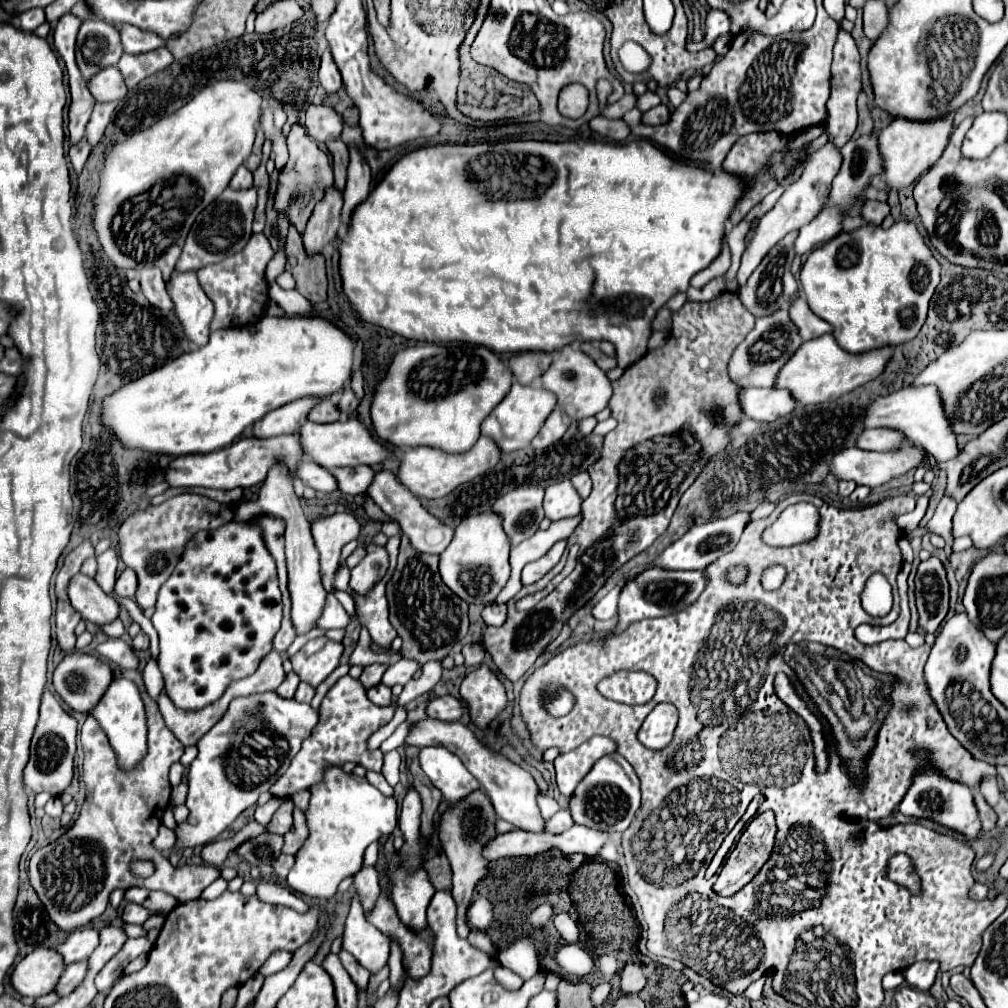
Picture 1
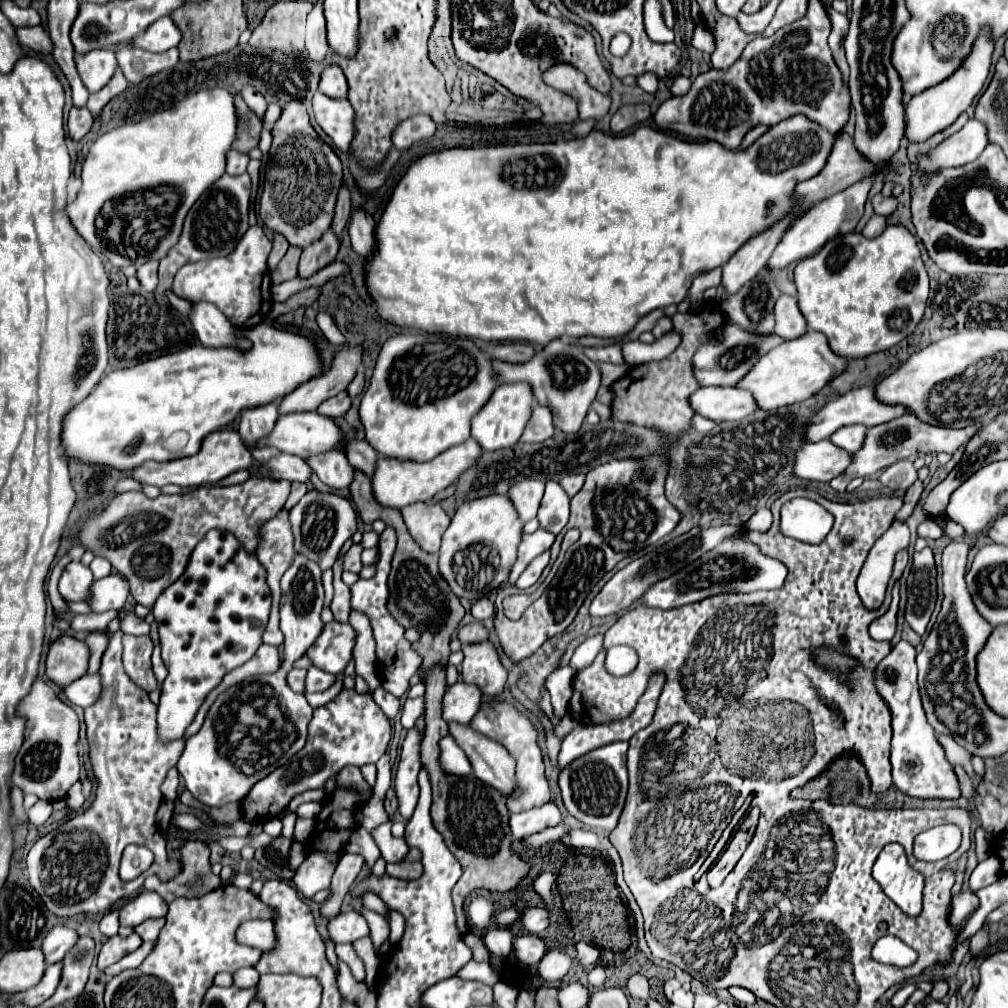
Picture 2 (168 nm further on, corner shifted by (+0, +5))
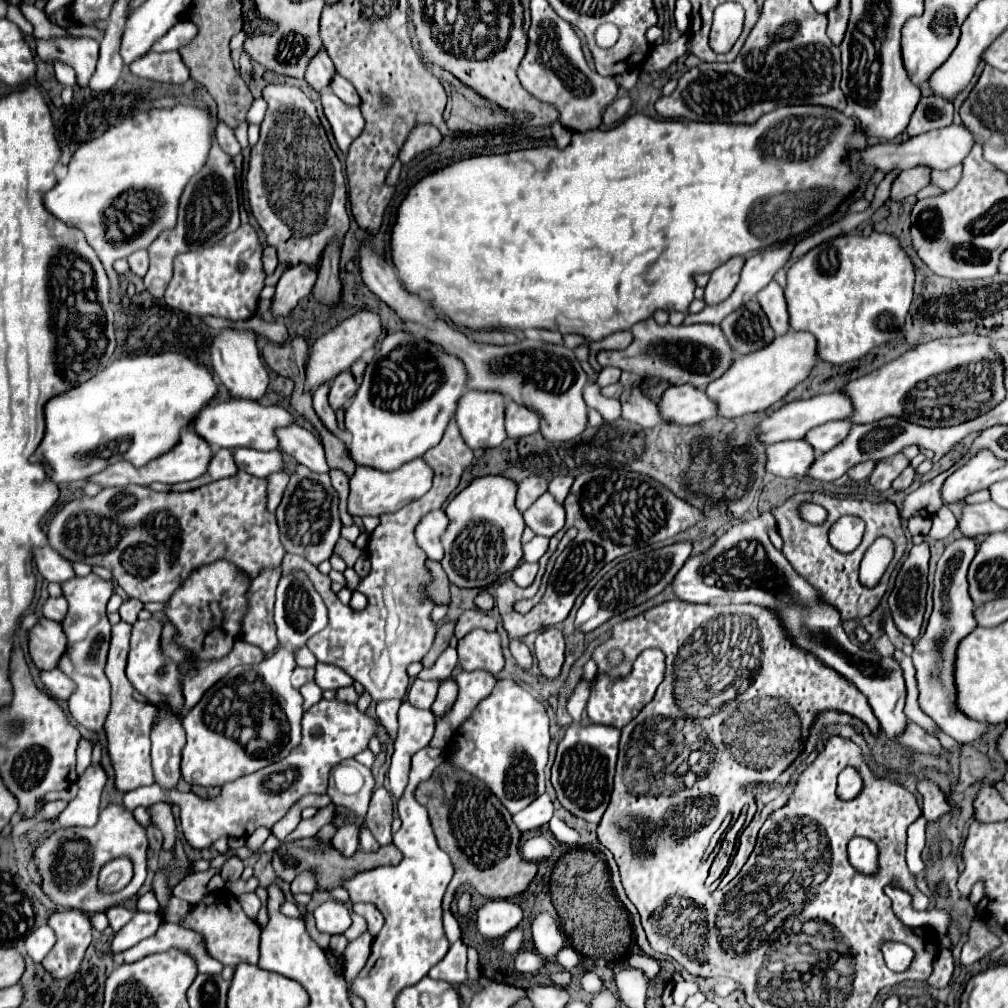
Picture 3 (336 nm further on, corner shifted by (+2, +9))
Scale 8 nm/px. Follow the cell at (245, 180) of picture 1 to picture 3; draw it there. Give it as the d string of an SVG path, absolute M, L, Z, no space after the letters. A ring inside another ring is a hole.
M220 122L218 130L216 130L216 138L218 138L220 148L222 148L228 156L236 156L236 154L240 154L240 144L238 144L234 132L232 132L224 122Z

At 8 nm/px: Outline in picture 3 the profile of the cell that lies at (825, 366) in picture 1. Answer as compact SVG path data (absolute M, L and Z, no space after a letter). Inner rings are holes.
M790 330L784 336L776 336L772 340L772 344L768 344L768 348L764 348L760 352L752 352L748 356L738 356L738 360L734 360L734 364L728 368L728 372L724 372L718 380L708 384L706 394L718 402L718 416L736 418L736 416L750 414L750 412L762 412L762 410L770 408L772 404L776 404L778 400L782 400L800 382L804 382L810 376L810 370L818 362L820 362L820 358L816 356L816 338L810 332L792 332Z

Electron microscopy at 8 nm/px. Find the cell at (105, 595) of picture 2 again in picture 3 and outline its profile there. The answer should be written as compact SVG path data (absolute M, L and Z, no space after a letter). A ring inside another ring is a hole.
M88 574L64 582L62 590L70 604L68 614L62 622L62 628L68 636L68 650L62 656L58 668L76 682L76 692L68 698L68 708L80 726L100 732L110 710L110 684L104 674L104 664L110 644L110 622L106 618L106 604L114 594L114 586L110 580Z

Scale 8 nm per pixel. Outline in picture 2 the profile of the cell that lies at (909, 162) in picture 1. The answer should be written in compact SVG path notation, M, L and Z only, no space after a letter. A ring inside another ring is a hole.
M982 26L974 40L970 54L964 58L960 68L954 74L950 74L942 84L930 86L910 100L910 104L906 106L906 118L908 118L906 120L906 140L924 142L930 134L936 134L936 132L940 132L940 128L950 126L972 104L974 96L982 90L982 86L988 78L992 52L994 52L992 30L988 26Z

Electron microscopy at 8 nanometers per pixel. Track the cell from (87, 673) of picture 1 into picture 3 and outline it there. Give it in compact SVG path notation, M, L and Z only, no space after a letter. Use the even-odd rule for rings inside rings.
M40 618L40 622L28 632L30 656L38 670L58 668L58 662L66 652L66 644L68 640L62 624L48 618Z

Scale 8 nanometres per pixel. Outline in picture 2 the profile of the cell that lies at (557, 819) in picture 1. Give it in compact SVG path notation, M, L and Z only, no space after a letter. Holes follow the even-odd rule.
M546 802L544 806L510 816L510 828L516 840L528 838L536 832L542 832L544 828L558 826L558 824L560 824L560 810L554 802Z

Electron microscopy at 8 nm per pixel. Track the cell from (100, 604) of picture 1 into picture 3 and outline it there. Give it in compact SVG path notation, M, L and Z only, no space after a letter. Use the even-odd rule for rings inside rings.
M44 546L44 548L36 548L34 550L34 560L36 566L40 570L40 574L48 580L48 582L56 582L56 584L64 584L72 578L76 578L76 572L72 568L72 562L66 560L64 556L60 556L54 548Z

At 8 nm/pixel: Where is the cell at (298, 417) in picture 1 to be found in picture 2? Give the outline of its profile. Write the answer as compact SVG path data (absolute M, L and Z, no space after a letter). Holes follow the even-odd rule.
M362 346L334 352L332 366L326 372L304 382L300 388L290 392L286 400L280 402L280 414L316 410L324 400L346 390L346 386L356 376L360 364L362 364Z

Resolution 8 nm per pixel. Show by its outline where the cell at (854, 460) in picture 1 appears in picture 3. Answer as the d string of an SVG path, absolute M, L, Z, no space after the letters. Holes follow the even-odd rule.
M804 440L776 442L768 446L766 470L780 478L804 478L812 460L816 460L816 450Z

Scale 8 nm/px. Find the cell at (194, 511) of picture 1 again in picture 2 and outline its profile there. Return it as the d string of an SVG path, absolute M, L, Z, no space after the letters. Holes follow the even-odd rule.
M250 476L246 482L236 486L200 486L188 494L176 494L176 496L160 494L154 500L148 498L142 490L124 492L114 496L114 500L110 500L108 506L102 508L98 514L86 518L74 538L80 546L92 550L94 556L104 556L106 560L110 560L112 568L122 578L128 580L130 594L134 596L134 600L138 604L152 608L156 598L184 574L194 546L206 536L208 530L216 528L216 530L230 532L244 546L246 552L250 554L256 552L260 542L260 526L282 510L282 504L286 502L288 494L290 494L290 482L286 480L274 482L258 476Z

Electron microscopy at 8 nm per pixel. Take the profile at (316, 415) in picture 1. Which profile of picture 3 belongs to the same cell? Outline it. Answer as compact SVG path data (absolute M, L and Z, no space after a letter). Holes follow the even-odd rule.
M342 372L336 376L336 380L330 384L330 392L328 392L328 400L330 400L330 406L334 410L340 410L354 394L356 394L358 386L352 378L350 372Z

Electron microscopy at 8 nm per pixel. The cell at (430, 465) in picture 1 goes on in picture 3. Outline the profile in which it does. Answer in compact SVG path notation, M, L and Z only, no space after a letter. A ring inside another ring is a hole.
M416 458L394 472L380 472L374 468L356 468L350 478L350 496L348 496L348 512L352 516L380 516L386 512L396 512L410 504L412 500L424 496L432 486L432 466L424 458Z

